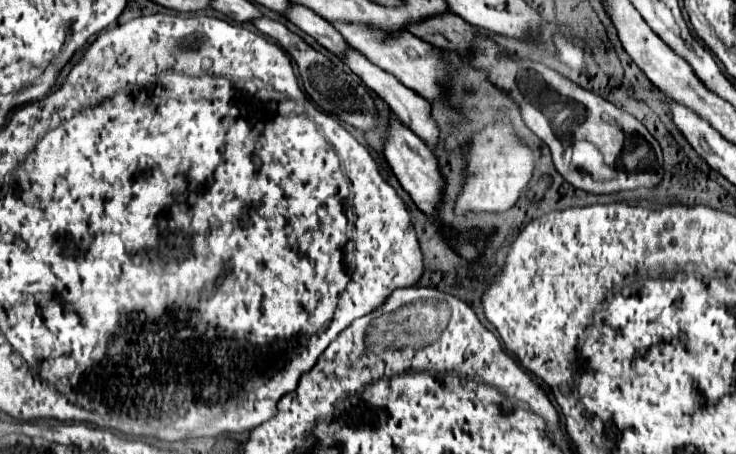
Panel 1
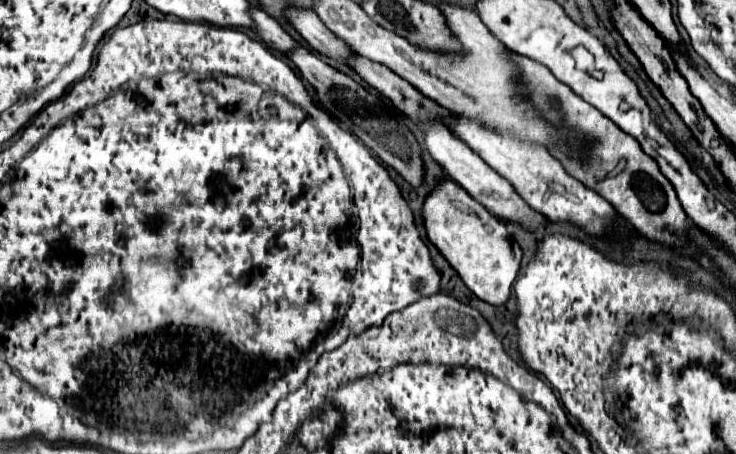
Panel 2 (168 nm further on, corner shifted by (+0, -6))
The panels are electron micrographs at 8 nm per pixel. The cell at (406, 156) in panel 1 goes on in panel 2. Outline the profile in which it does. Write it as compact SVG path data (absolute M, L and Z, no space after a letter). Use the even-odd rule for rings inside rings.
M443 181L427 197L423 205L425 229L431 243L445 255L451 267L459 273L463 283L481 299L495 307L505 305L511 297L511 283L515 281L523 251L507 233L505 223L491 215L467 191L453 181Z

